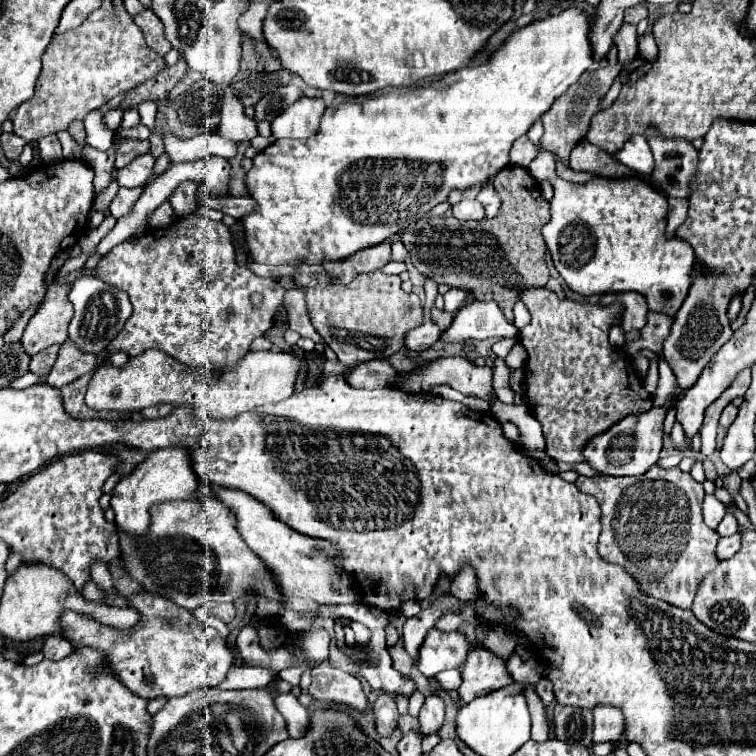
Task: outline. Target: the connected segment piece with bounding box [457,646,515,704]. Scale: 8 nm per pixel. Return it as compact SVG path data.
M471 646L465 666L461 668L463 684L459 686L459 698L463 704L473 702L475 698L499 690L513 680L507 664L483 646Z

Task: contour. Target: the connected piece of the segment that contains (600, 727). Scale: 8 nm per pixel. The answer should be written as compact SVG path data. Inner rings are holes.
M595 706L591 708L593 712L593 742L615 742L619 744L621 734L625 730L623 714L621 710L615 710L611 706Z

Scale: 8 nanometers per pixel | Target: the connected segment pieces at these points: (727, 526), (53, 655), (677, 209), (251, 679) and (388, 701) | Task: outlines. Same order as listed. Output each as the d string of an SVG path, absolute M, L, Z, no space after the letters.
M727 510L725 518L723 518L723 520L721 520L721 524L717 526L717 532L719 532L721 536L733 536L737 530L739 530L737 518L733 516L733 512L731 512L731 510Z
M49 636L43 644L43 654L49 660L61 660L73 652L73 644L63 636Z
M669 198L669 224L667 230L675 232L675 226L681 226L687 218L687 202L675 202L675 198Z
M241 666L241 668L233 668L231 674L219 684L219 688L225 688L225 690L227 688L233 688L233 690L241 690L241 688L265 688L277 676L279 676L277 670L259 668L259 666Z
M381 694L373 704L373 712L375 712L375 720L377 720L377 732L381 736L389 736L397 728L397 718L399 718L393 696Z

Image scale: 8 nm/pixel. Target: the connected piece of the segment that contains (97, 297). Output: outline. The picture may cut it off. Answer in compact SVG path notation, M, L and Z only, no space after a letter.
M79 276L71 284L69 300L75 308L75 316L69 324L69 340L85 354L99 354L109 346L109 342L119 334L125 320L131 316L131 302L123 290L115 290L115 286L107 286L93 276Z

